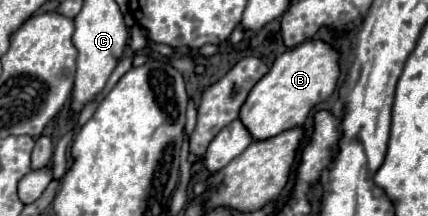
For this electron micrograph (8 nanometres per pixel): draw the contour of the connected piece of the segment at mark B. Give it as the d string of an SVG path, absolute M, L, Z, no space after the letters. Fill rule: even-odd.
M304 41L302 45L282 53L270 71L252 87L240 109L240 121L250 131L254 141L266 141L286 129L300 127L310 109L332 95L338 75L338 53L322 41Z

